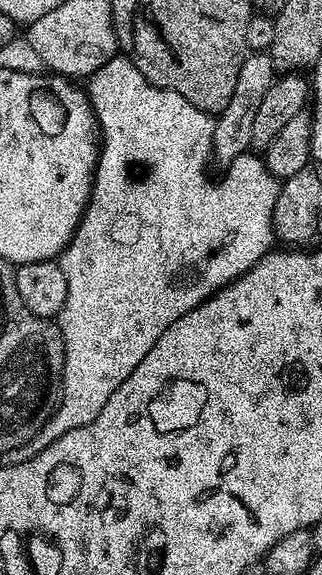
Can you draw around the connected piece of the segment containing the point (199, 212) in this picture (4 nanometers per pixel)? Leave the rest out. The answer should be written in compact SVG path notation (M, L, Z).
M116 57L110 59L101 69L97 69L90 76L91 91L89 90L89 102L93 112L97 131L103 134L103 148L98 148L97 162L93 167L93 182L89 187L87 206L76 227L71 242L63 248L58 256L59 268L67 278L67 296L63 302L63 308L57 316L57 330L63 348L61 360L61 372L63 371L63 400L59 408L51 415L47 427L52 436L63 435L67 431L85 425L101 413L105 401L113 394L115 388L122 383L123 378L129 374L147 352L149 344L159 338L159 332L163 331L173 320L177 320L191 311L197 304L203 302L210 294L219 290L224 283L230 282L236 275L242 275L251 268L252 261L266 252L273 243L273 228L271 226L271 210L275 208L275 196L277 194L277 179L271 174L262 162L259 163L252 152L246 151L236 158L228 160L227 167L214 179L199 164L195 154L199 147L203 151L210 152L213 147L215 133L215 119L210 114L200 113L192 103L185 101L181 93L168 91L165 87L156 87L135 68L130 58Z

